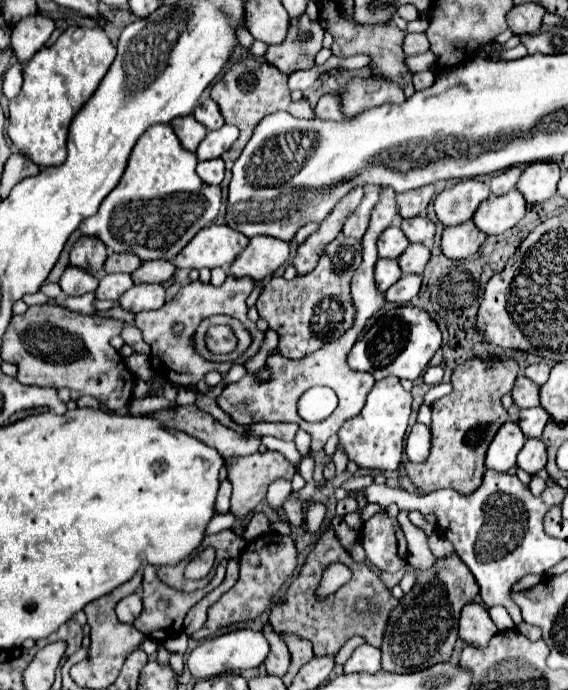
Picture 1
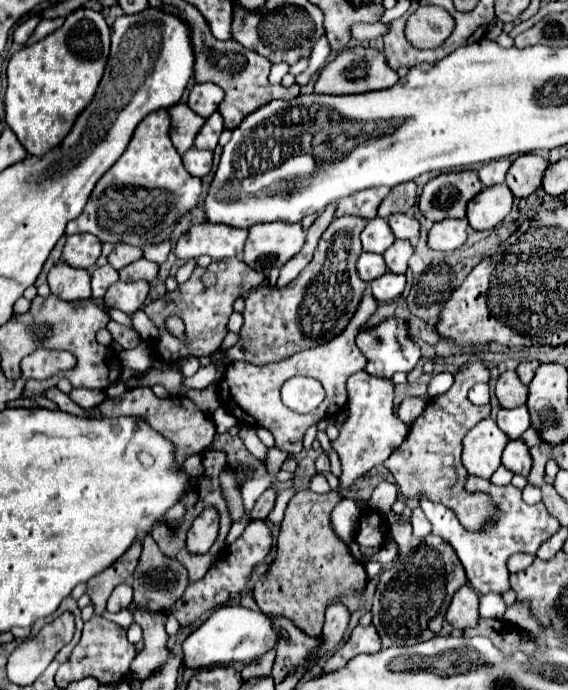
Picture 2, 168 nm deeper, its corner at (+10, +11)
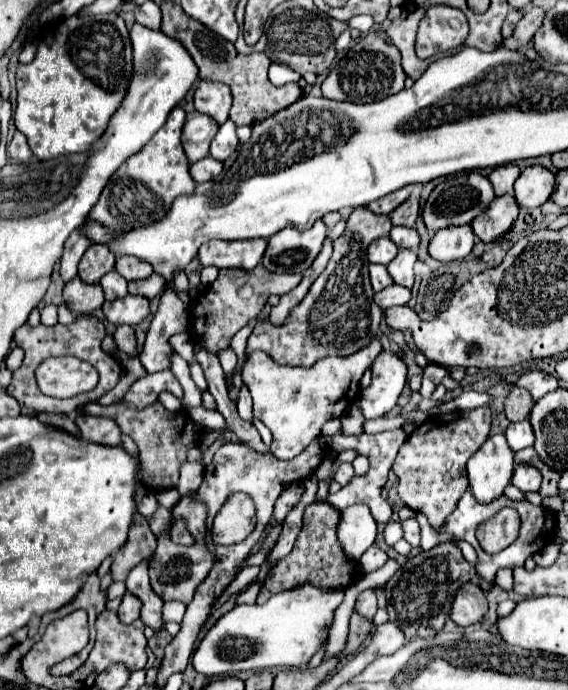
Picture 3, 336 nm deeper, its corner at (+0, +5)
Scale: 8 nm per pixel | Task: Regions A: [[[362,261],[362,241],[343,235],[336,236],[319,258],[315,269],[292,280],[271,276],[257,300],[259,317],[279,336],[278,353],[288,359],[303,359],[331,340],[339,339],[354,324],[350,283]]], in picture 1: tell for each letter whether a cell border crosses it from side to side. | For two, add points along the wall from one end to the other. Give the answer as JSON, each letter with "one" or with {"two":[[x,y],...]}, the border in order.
{"A":"one"}

